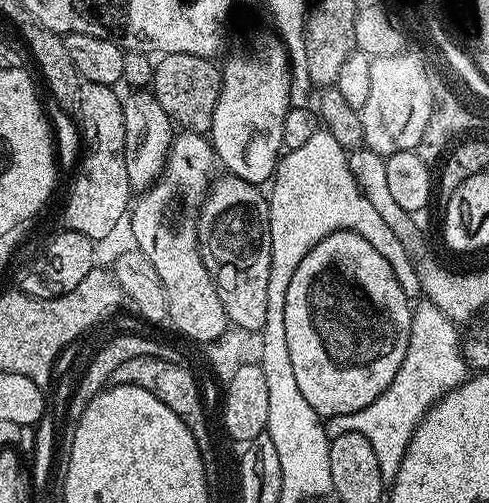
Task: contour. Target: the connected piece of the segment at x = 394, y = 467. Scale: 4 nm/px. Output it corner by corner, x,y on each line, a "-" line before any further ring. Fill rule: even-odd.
425,298
419,299
413,305
410,343
407,344
406,356
386,392
382,392
377,400
358,412
323,421
329,441
347,432
358,432
370,441
386,486
390,486
397,478
417,424
441,398
469,377
470,367
463,354
462,338
461,335
458,336
458,330
459,327
433,302

